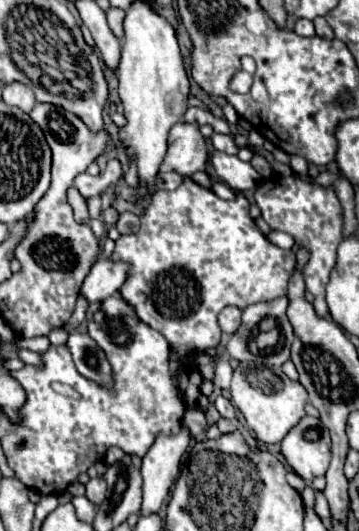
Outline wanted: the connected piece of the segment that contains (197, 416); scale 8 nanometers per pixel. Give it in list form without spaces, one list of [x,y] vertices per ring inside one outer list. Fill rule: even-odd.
[[[192,409],[190,413],[186,411],[182,423],[188,429],[190,437],[196,437],[200,433],[206,433],[206,429],[208,429],[208,421],[206,421],[206,415],[204,415],[202,409]]]

